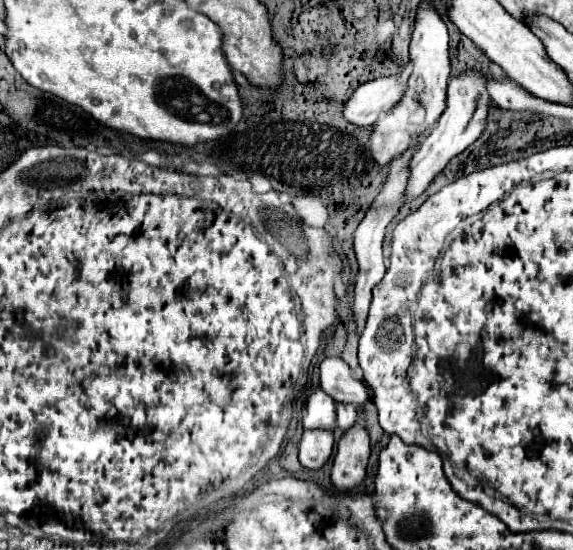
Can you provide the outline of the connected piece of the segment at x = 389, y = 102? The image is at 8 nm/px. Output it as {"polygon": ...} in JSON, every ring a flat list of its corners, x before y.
{"polygon":[[399,75,379,77,357,87,345,105,345,119,359,127,373,125,381,115,389,113,405,95,407,85,401,83]]}

